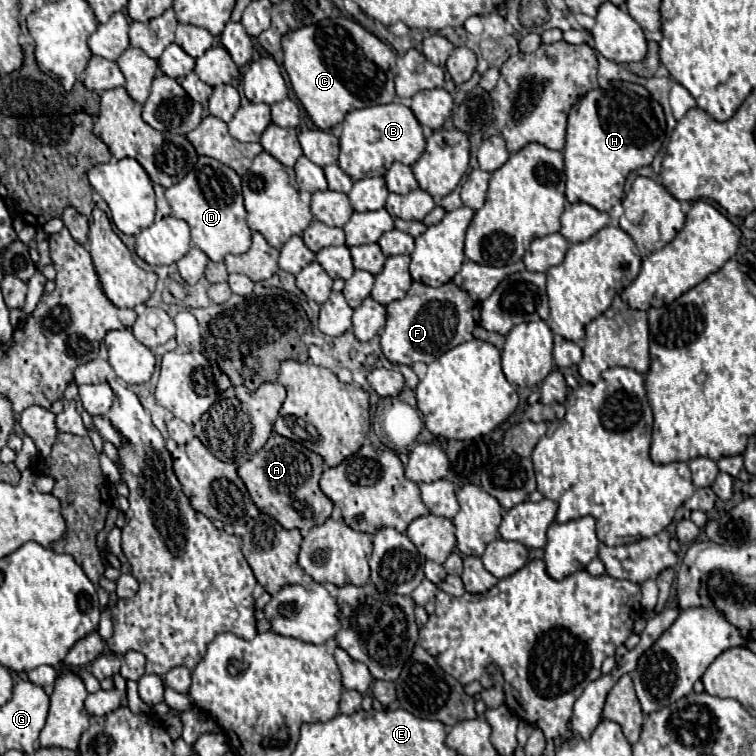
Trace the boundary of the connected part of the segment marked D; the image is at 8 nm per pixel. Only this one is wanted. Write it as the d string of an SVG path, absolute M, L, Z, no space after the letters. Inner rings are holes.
M198 157L194 169L176 185L166 189L166 199L176 219L184 219L192 231L192 243L200 247L212 261L222 261L228 253L238 255L250 249L250 229L240 189L240 177L228 165Z

